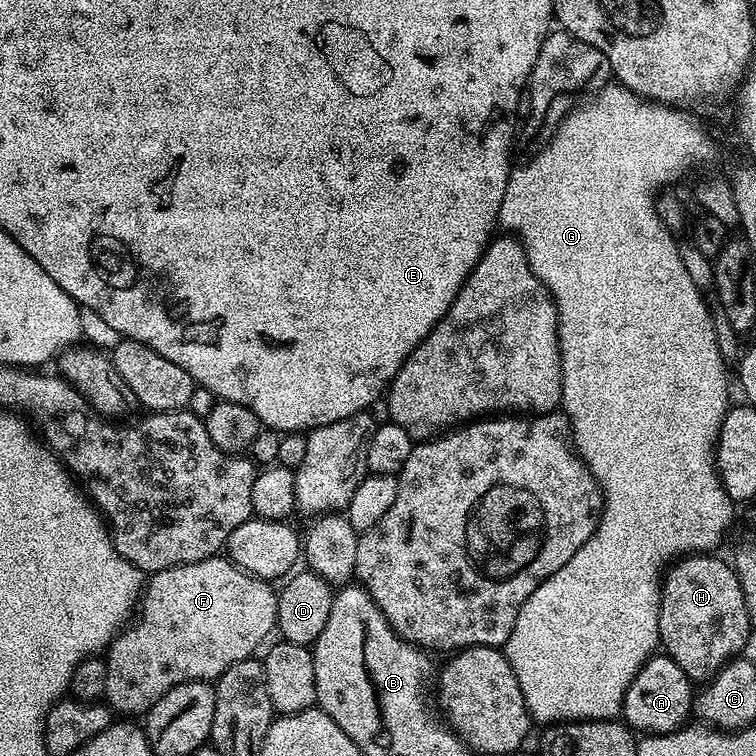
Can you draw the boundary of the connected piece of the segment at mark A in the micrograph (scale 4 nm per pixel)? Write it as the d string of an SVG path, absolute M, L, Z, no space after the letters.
M654 654L638 670L634 682L624 695L622 716L637 733L663 734L674 732L694 712L694 684L689 680L682 666L667 654Z

